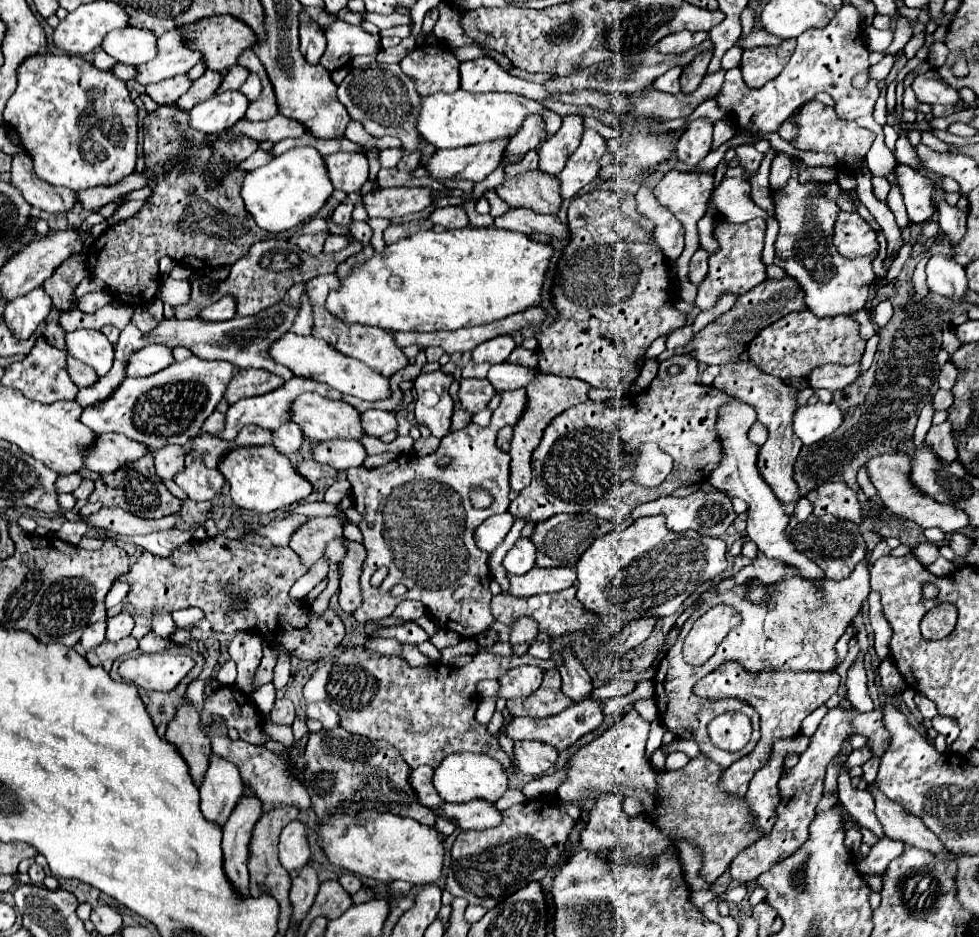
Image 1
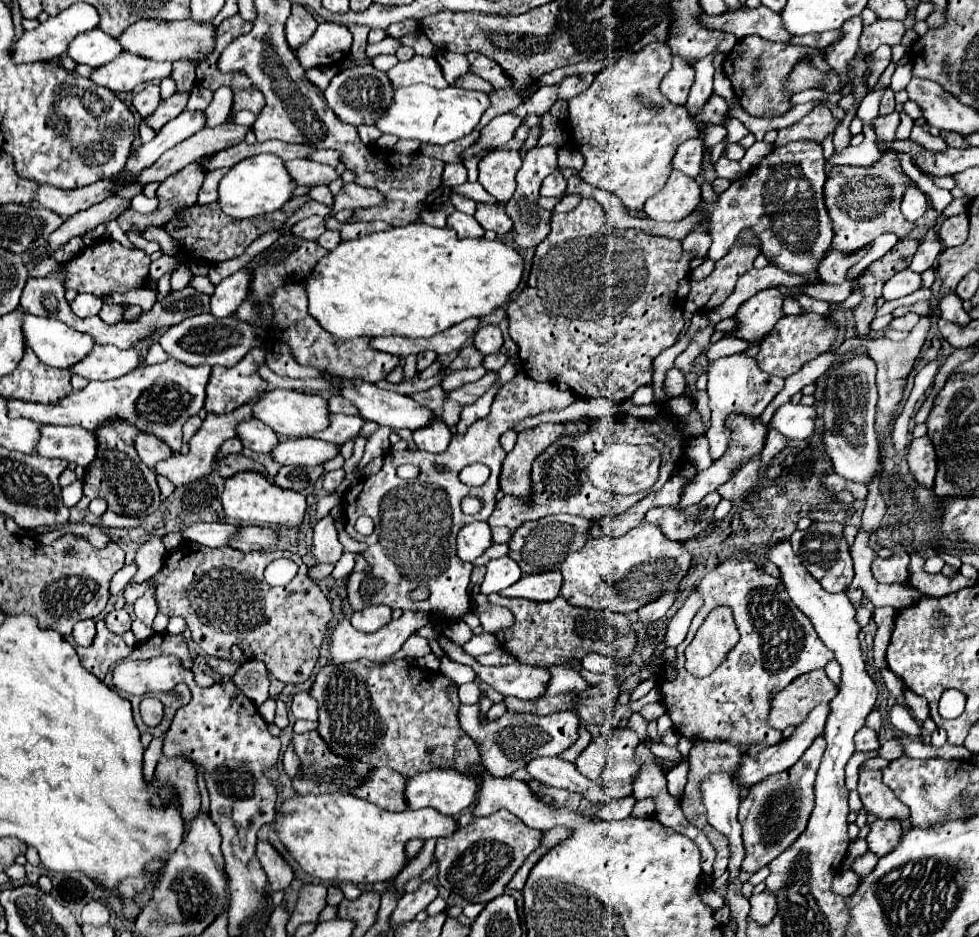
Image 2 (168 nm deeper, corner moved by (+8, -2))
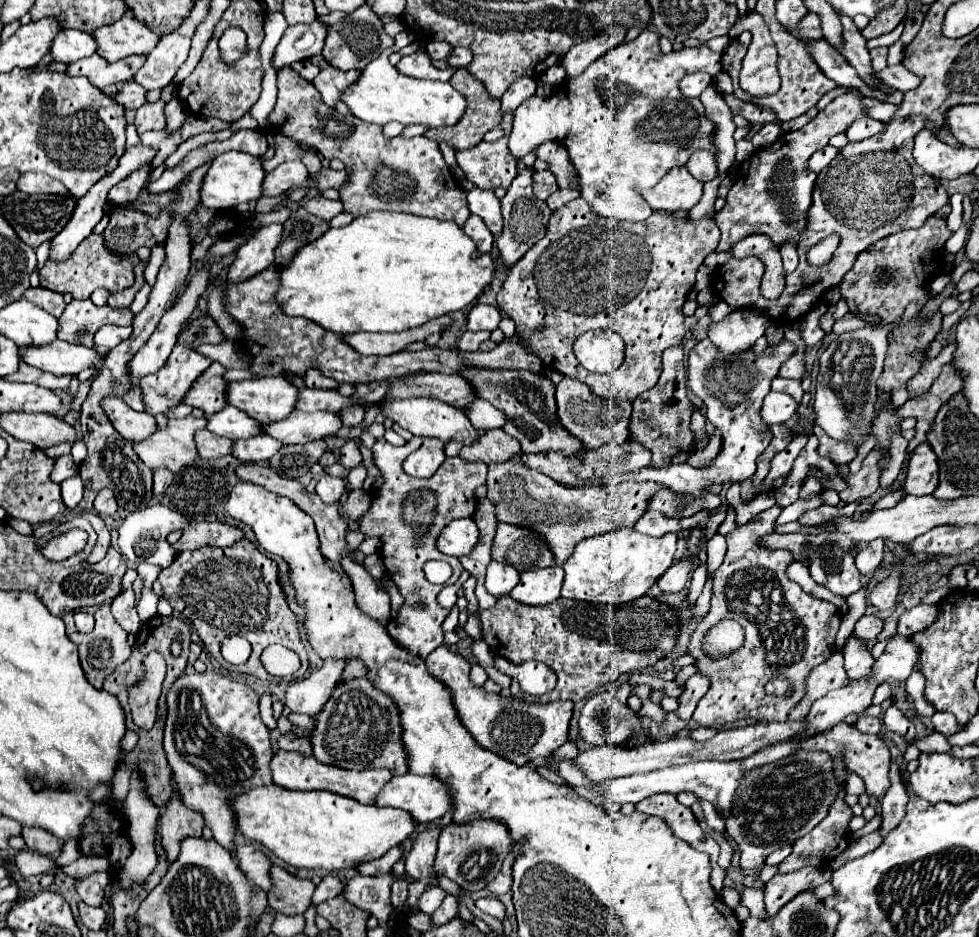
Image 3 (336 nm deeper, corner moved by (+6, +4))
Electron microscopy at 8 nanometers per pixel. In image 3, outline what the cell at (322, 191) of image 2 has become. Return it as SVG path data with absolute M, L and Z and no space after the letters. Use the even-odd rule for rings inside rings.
M307 151L307 153L303 153L299 159L305 163L305 167L309 169L311 175L315 175L315 173L321 169L321 161L319 161L319 157L317 157L315 153L309 153L309 151Z

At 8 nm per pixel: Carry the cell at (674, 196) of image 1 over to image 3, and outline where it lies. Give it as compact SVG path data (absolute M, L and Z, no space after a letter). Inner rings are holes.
M673 167L655 187L643 191L645 201L655 209L663 211L681 211L687 213L693 209L703 195L703 183L697 181L687 167Z

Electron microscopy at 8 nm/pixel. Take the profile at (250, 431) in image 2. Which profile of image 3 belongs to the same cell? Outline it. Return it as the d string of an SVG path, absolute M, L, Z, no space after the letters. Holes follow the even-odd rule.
M225 405L221 411L211 415L205 425L207 431L213 431L215 435L229 439L247 439L249 435L259 435L261 431L257 431L257 427L259 427L257 421L249 419L249 415L229 405Z

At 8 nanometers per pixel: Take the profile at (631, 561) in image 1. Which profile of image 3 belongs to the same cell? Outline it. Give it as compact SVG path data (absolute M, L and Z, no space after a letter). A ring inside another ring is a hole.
M621 529L585 539L575 547L571 559L563 565L565 581L561 597L603 605L619 605L643 597L651 585L671 567L675 551L677 533L655 539L641 535L635 529Z

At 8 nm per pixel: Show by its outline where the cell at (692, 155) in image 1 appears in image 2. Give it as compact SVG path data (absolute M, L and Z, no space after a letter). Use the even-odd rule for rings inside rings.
M699 137L689 139L677 147L675 157L673 157L673 169L681 171L689 177L697 177L701 159L703 159L703 141Z

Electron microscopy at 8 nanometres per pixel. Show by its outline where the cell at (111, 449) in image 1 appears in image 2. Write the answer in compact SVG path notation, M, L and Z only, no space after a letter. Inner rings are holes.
M47 425L41 433L39 455L41 457L57 457L79 467L87 467L97 457L97 435L83 427L59 427Z

